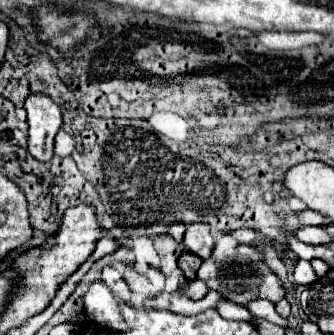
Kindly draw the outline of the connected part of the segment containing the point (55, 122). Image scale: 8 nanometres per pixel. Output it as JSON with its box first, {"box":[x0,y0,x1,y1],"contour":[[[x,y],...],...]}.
{"box":[25,93,63,161],"contour":[[[45,93],[29,95],[25,101],[29,123],[29,153],[39,161],[53,157],[53,139],[63,125],[61,107]]]}

